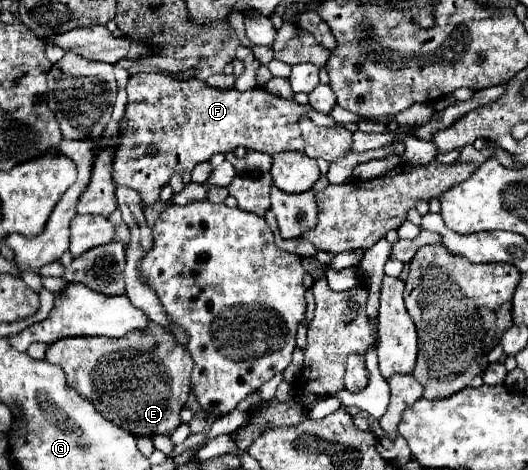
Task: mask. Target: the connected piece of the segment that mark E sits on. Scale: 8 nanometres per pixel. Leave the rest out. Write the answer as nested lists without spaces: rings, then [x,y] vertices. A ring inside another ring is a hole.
[[[151,323],[147,333],[127,337],[63,337],[49,345],[45,361],[61,365],[69,385],[75,385],[111,423],[135,437],[171,435],[181,425],[181,409],[191,393],[193,359],[171,333]]]

